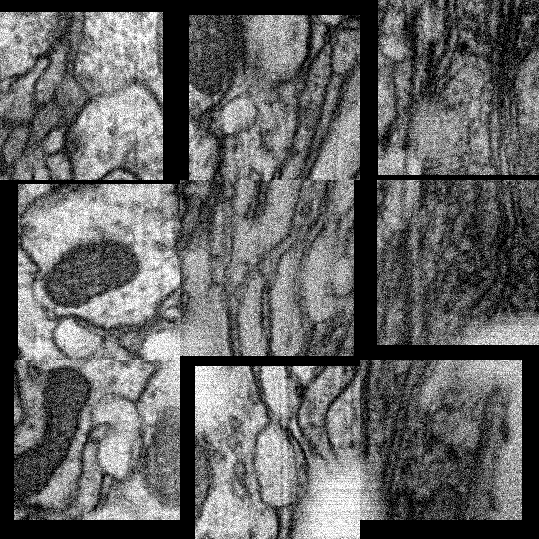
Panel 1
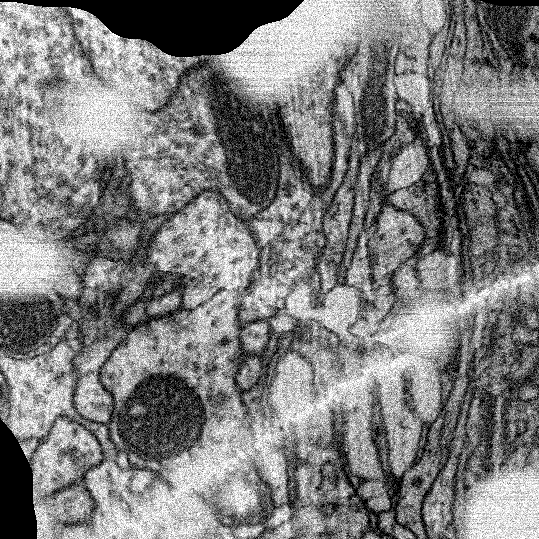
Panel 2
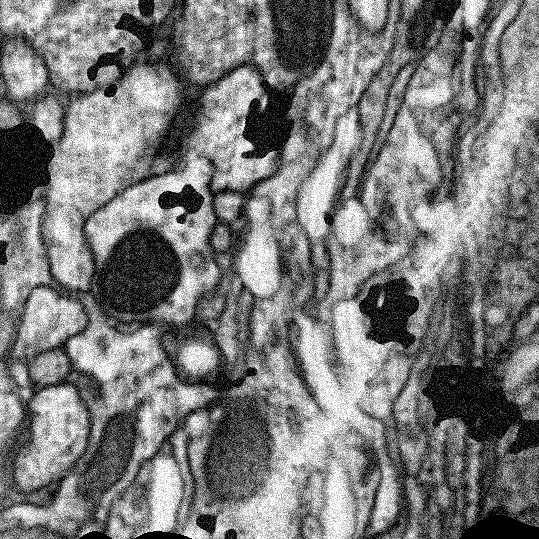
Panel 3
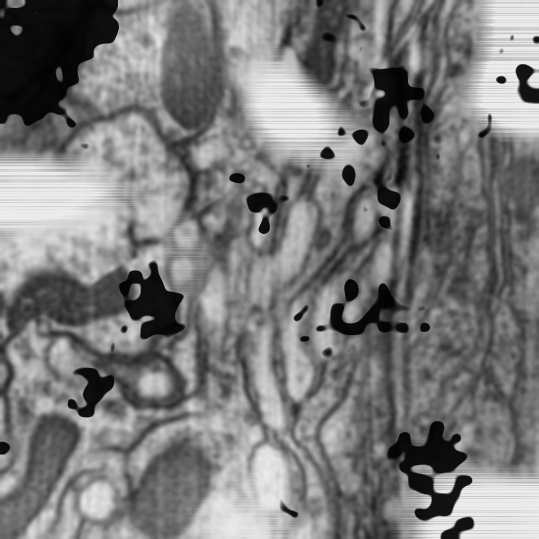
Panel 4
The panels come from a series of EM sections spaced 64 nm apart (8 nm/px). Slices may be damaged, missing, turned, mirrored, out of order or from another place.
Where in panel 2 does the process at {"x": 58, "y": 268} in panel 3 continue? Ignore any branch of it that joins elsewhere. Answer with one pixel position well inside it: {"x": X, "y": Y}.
{"x": 119, "y": 275}

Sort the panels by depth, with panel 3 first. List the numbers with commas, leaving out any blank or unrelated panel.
3, 2, 4, 1

